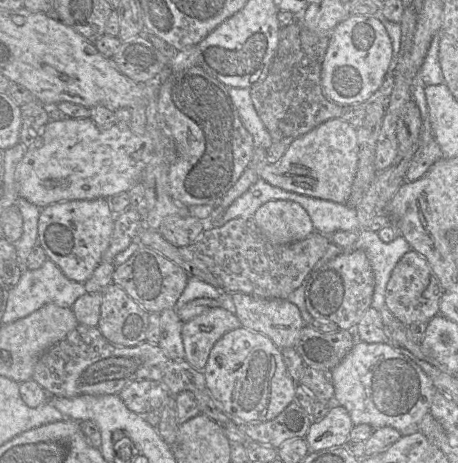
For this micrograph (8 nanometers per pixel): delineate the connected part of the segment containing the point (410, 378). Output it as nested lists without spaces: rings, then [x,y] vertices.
[[[356,341],[351,351],[332,370],[333,402],[344,407],[354,426],[392,427],[402,436],[419,431],[419,424],[430,406],[436,388],[432,380],[408,356],[390,343]]]

